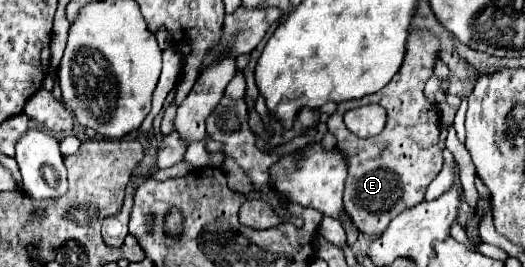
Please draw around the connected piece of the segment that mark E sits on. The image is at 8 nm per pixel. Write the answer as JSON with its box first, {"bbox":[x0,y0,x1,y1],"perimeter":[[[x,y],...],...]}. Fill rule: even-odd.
{"bbox":[328,30,442,236],"perimeter":[[[414,30],[408,34],[406,48],[408,48],[408,52],[406,52],[402,68],[398,70],[398,76],[394,76],[394,80],[390,80],[390,84],[386,84],[386,88],[382,88],[382,92],[376,92],[374,96],[364,96],[362,100],[350,100],[350,104],[340,104],[338,110],[328,120],[328,130],[336,136],[338,150],[346,156],[346,164],[348,164],[348,176],[346,176],[346,188],[344,188],[344,208],[360,232],[374,234],[374,236],[380,236],[388,228],[392,218],[396,218],[400,212],[420,204],[428,184],[438,176],[438,172],[442,168],[442,148],[440,148],[440,138],[438,138],[440,136],[440,116],[438,116],[436,106],[430,104],[428,98],[424,96],[424,84],[434,74],[434,64],[438,60],[438,52],[440,52],[440,40],[430,30]],[[372,102],[386,108],[388,122],[386,122],[386,128],[378,136],[360,140],[344,126],[342,118],[344,118],[344,112],[364,106],[364,104],[372,104]]]}

